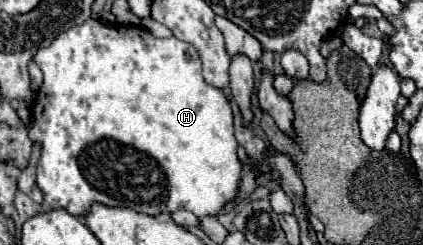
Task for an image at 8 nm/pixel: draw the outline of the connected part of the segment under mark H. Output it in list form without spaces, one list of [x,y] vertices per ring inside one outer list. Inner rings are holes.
[[[89,18],[85,24],[69,28],[67,32],[59,34],[51,46],[41,48],[33,58],[39,68],[45,74],[45,80],[41,88],[35,94],[35,100],[31,104],[31,124],[29,124],[29,136],[31,142],[41,144],[41,158],[37,164],[37,186],[43,192],[45,202],[49,202],[51,208],[65,208],[73,216],[85,216],[91,210],[91,204],[99,202],[105,206],[125,206],[135,212],[143,212],[149,216],[157,216],[161,212],[175,212],[185,206],[185,210],[193,212],[197,218],[205,216],[217,216],[221,208],[231,202],[239,194],[241,184],[241,170],[243,162],[237,158],[237,138],[233,130],[233,112],[231,104],[225,98],[221,88],[215,88],[207,84],[201,76],[201,60],[197,56],[197,50],[171,36],[171,38],[155,38],[149,34],[143,26],[123,26],[123,24],[101,24],[93,18]]]

